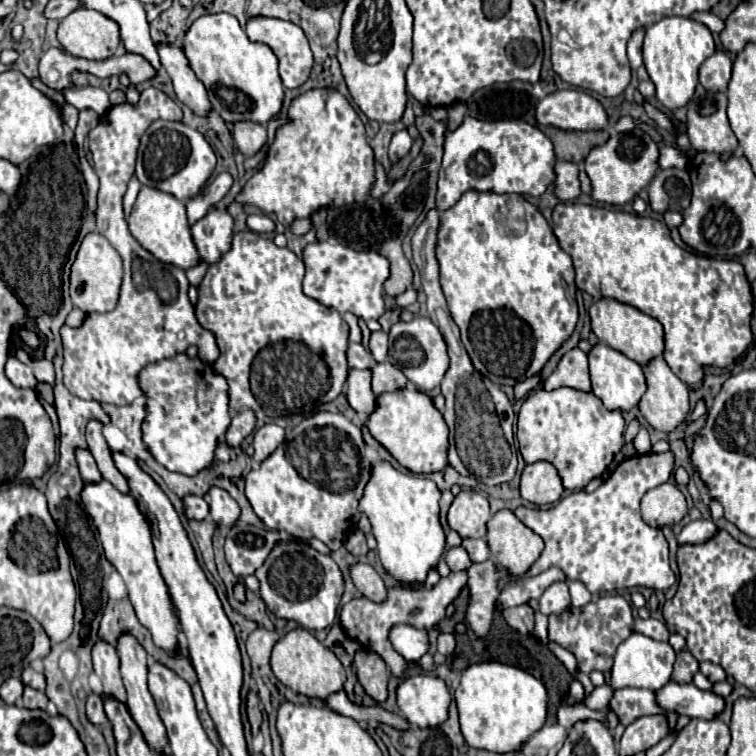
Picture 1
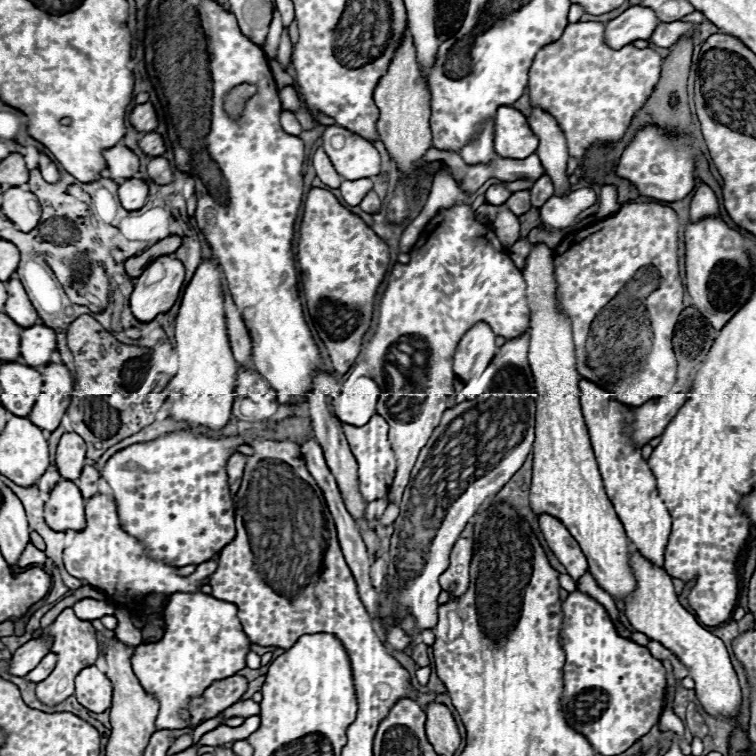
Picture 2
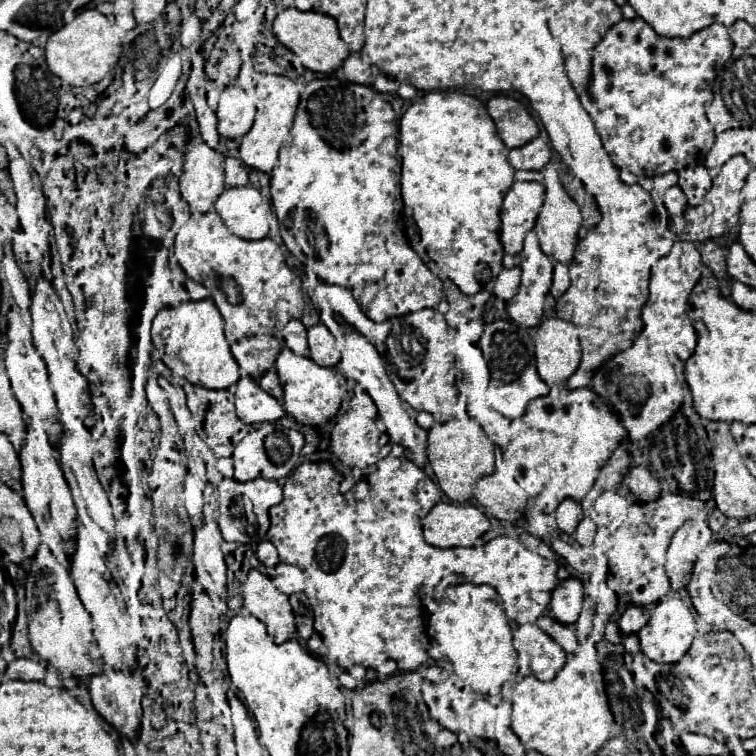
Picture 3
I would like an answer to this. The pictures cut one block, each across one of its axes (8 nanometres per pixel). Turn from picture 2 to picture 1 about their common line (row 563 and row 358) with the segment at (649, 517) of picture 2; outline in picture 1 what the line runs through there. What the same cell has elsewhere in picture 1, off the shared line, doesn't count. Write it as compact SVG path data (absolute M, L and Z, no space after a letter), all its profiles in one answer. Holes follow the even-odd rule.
M662 356L652 358L644 368L644 376L646 376L646 392L642 396L642 400L638 402L638 408L642 412L642 416L646 418L646 422L656 428L656 430L674 430L676 426L680 426L684 422L684 418L688 416L688 386L670 370L670 366L666 364L666 360Z

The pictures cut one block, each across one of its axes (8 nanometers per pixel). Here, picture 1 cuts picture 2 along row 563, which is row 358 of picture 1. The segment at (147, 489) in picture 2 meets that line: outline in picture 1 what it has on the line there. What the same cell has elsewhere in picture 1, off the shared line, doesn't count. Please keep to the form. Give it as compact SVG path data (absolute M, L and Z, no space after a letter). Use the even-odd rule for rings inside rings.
M178 352L172 358L144 366L138 374L138 384L146 396L142 440L154 460L166 470L184 476L196 476L210 468L214 464L216 448L232 420L226 378L216 374L212 364L204 362L200 356L192 358L186 352Z

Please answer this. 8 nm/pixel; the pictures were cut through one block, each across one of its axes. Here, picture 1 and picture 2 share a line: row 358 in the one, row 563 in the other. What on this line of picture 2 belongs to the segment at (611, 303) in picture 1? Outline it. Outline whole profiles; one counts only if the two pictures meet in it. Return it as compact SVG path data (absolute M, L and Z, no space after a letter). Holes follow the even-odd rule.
M640 552L632 554L632 568L636 574L636 590L626 600L626 616L632 628L646 634L650 640L658 640L664 648L676 654L676 658L688 668L690 678L696 682L694 690L698 700L710 716L718 716L722 720L738 718L742 708L742 690L724 642L704 630L698 620L678 602L672 576L648 562L644 556L640 556Z

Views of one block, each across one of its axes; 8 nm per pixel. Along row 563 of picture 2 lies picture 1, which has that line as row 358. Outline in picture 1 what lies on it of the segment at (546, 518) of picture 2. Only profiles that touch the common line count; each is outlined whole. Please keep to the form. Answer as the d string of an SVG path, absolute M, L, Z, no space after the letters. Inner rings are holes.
M572 348L566 352L554 372L544 380L546 390L556 390L562 386L570 386L576 390L590 392L590 378L588 378L588 360L580 348Z

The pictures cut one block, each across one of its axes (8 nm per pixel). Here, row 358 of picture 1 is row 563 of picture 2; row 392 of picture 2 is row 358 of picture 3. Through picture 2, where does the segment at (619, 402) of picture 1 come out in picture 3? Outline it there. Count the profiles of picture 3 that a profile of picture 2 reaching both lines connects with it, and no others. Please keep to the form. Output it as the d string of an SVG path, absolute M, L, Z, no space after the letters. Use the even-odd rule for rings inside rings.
M548 318L540 322L536 326L534 348L538 376L548 386L568 380L574 374L580 356L580 340L568 320Z

